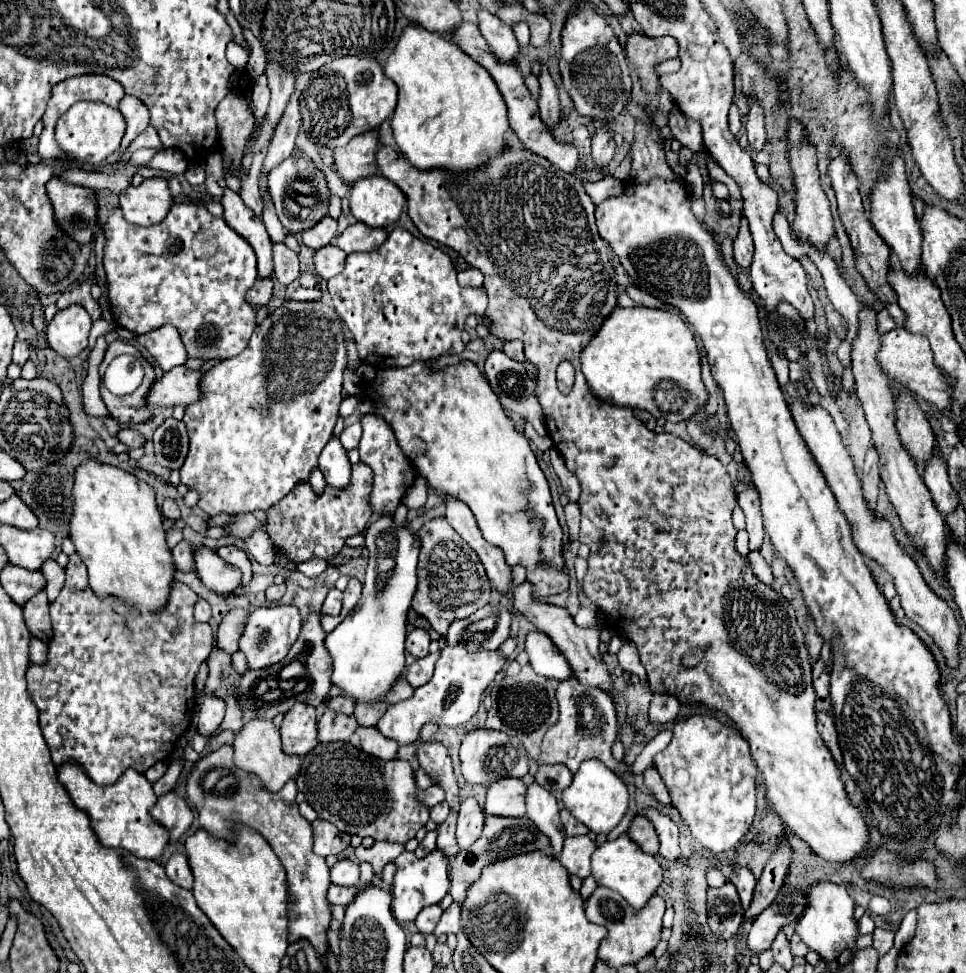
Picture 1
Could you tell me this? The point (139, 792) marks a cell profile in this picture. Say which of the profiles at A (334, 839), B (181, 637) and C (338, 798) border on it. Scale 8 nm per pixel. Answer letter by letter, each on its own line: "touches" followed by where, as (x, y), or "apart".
A: apart
B: touches (95, 782)
C: apart

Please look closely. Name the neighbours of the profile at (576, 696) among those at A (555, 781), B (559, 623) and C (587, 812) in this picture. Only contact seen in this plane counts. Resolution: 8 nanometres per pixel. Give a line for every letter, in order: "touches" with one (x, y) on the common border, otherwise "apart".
A: touches (565, 766)
B: touches (601, 690)
C: touches (600, 761)

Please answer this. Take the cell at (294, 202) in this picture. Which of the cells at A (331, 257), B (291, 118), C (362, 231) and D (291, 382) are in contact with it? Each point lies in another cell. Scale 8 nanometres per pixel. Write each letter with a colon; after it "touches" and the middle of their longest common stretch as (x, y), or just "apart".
A: apart
B: touches (280, 162)
C: apart
D: apart

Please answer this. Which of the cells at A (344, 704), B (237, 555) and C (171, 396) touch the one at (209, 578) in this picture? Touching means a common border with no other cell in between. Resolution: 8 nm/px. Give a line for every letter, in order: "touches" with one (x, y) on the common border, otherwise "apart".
A: apart
B: touches (232, 565)
C: apart

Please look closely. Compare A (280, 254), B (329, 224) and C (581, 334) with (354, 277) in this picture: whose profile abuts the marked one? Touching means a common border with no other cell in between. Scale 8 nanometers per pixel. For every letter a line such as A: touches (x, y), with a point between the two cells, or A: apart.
A: apart
B: apart
C: touches (487, 300)

